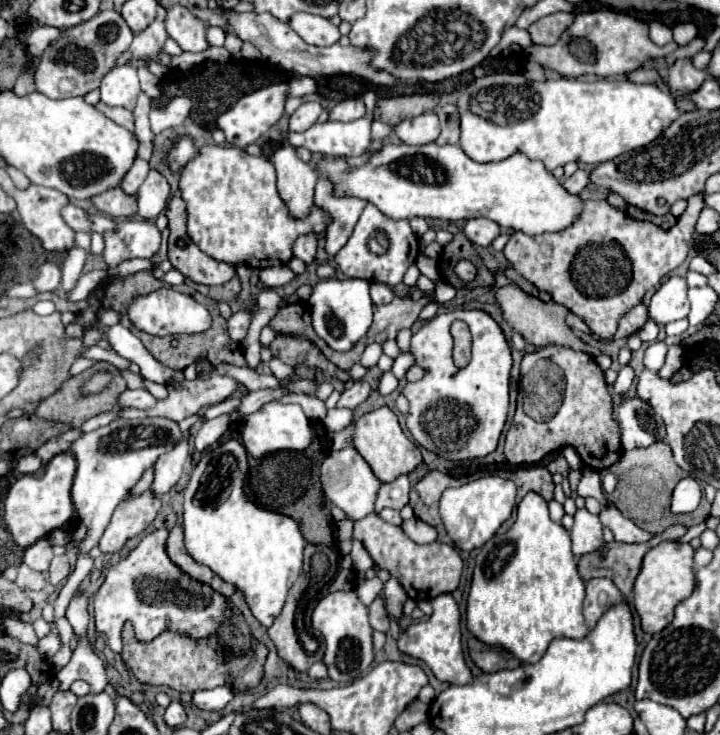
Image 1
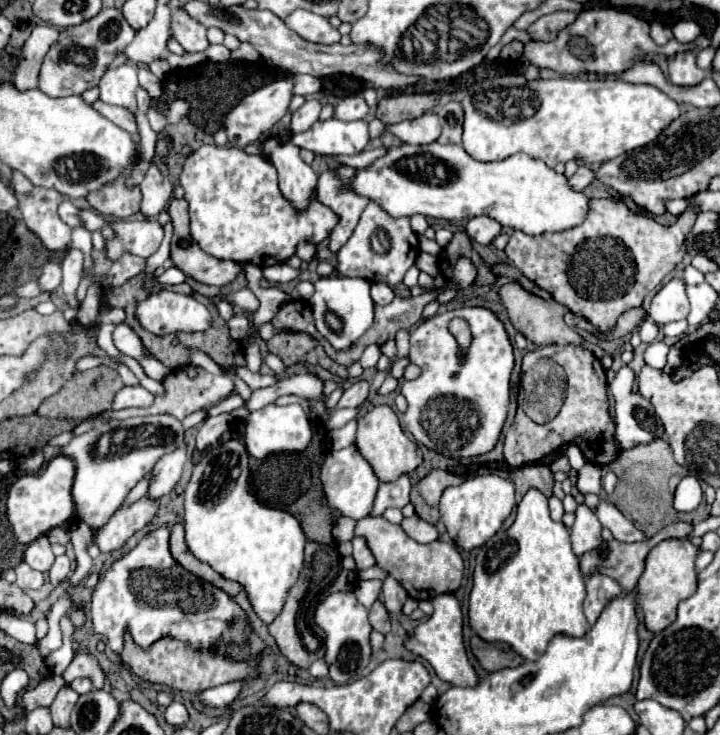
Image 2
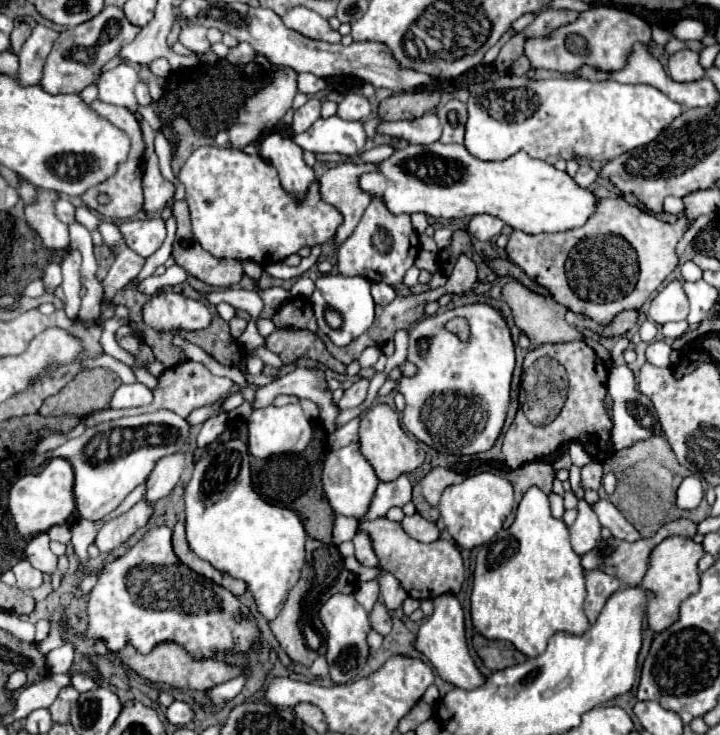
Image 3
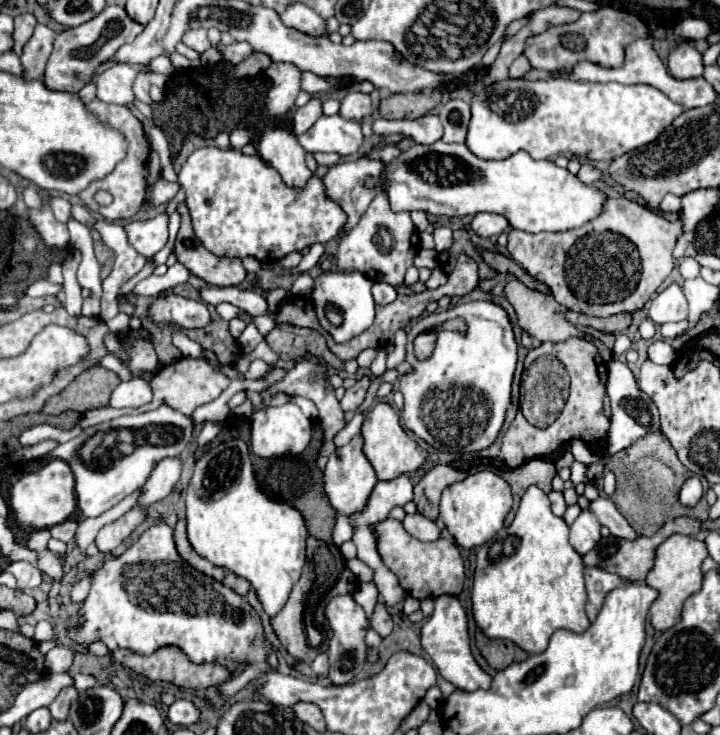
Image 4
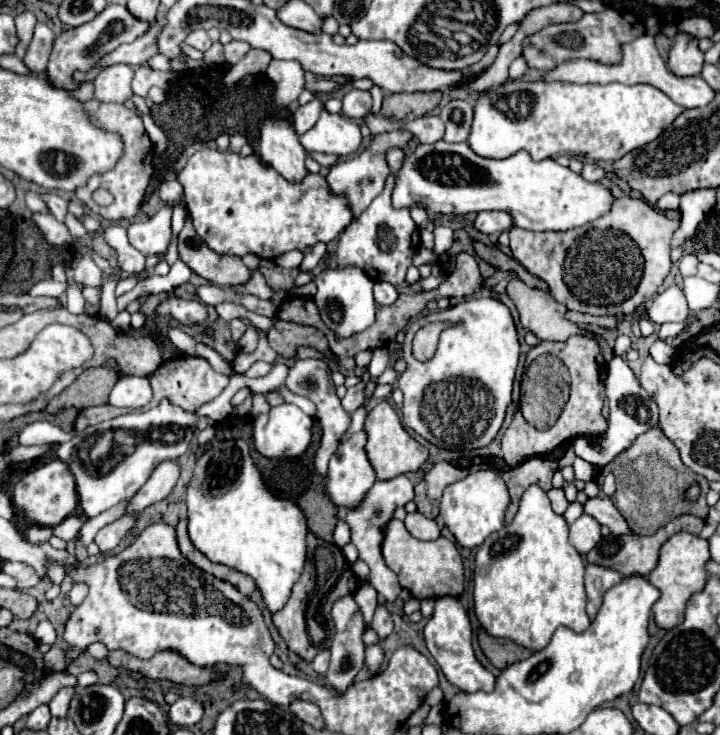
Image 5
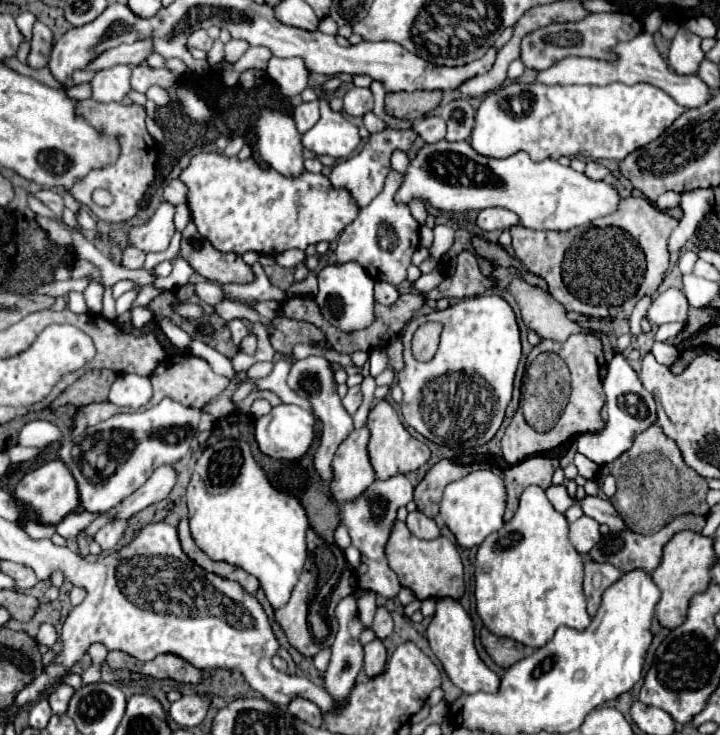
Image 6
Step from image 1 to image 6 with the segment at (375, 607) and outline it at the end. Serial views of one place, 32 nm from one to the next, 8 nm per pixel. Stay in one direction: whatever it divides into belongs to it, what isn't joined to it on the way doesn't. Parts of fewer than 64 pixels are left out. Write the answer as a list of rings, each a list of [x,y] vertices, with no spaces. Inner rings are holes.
[[[380,606],[376,610],[376,616],[374,616],[374,622],[372,622],[370,628],[376,632],[376,636],[380,640],[384,640],[384,638],[388,638],[392,634],[392,616],[384,606]]]

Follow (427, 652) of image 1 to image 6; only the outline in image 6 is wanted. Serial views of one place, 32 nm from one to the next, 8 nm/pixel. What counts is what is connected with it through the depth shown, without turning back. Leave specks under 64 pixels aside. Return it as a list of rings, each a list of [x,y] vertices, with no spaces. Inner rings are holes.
[[[440,598],[436,602],[436,614],[428,624],[426,638],[430,644],[430,650],[434,656],[440,660],[444,672],[452,680],[454,686],[458,686],[464,694],[474,694],[474,692],[496,692],[500,678],[480,660],[476,648],[474,648],[474,626],[466,610],[460,606],[458,600],[454,598]]]

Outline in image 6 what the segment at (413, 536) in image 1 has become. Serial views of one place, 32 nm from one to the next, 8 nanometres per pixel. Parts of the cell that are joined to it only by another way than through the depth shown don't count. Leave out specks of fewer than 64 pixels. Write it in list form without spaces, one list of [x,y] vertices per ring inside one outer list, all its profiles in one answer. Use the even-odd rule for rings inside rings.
[[[420,510],[416,512],[410,512],[408,518],[406,518],[406,526],[408,530],[420,538],[420,540],[434,540],[440,536],[440,528],[436,526],[436,522],[428,516],[424,516]]]

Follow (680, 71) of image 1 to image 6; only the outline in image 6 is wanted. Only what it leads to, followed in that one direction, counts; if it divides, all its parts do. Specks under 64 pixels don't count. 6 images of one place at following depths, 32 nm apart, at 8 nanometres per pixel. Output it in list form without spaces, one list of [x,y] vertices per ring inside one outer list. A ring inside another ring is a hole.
[[[680,30],[670,46],[668,64],[676,74],[696,74],[704,52],[700,50],[700,38],[688,30]]]

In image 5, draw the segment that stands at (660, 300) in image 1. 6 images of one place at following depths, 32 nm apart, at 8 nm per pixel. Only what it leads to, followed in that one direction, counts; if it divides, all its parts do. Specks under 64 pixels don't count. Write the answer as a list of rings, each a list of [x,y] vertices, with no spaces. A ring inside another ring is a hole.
[[[670,286],[660,292],[648,306],[648,318],[654,324],[684,322],[688,318],[688,304],[684,292],[678,286]]]

